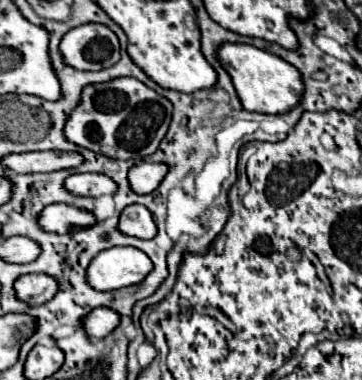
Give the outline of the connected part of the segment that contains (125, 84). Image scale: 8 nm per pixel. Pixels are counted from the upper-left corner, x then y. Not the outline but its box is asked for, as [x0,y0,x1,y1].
[65,77,173,159]

